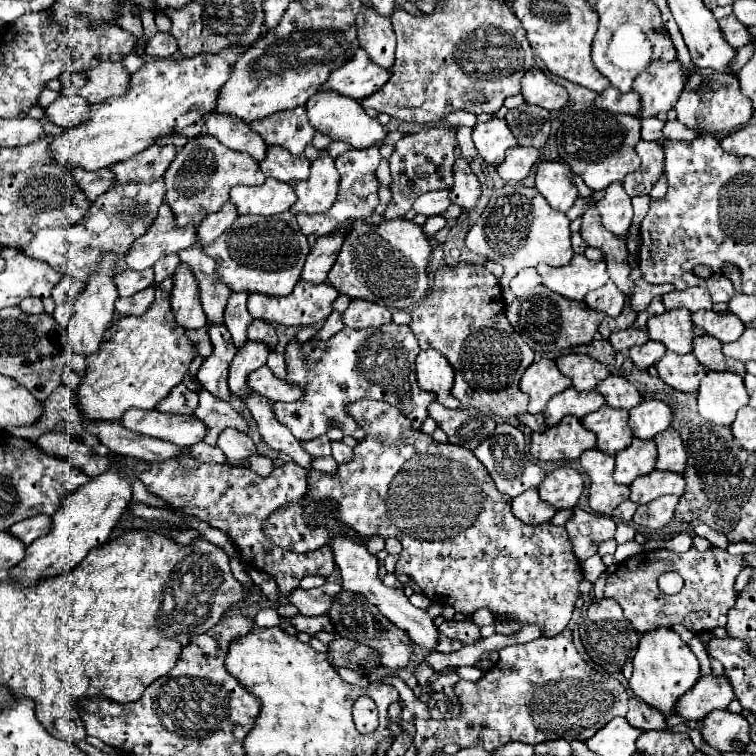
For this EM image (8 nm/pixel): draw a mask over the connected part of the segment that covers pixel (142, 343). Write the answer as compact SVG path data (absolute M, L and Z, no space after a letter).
M166 279L156 289L156 299L144 315L120 317L106 331L106 341L98 355L86 357L88 373L76 389L76 403L86 419L118 421L130 407L154 409L158 401L182 383L190 363L198 355L194 343L184 337L182 325L174 321L170 309L172 279Z

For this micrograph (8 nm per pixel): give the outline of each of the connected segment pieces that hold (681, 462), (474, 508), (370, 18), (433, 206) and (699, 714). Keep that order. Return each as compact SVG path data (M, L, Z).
M664 429L662 433L658 433L658 437L654 437L656 447L658 447L658 461L656 461L656 469L660 471L674 471L674 473L682 473L686 467L686 449L682 445L682 439L678 435L676 429Z
M358 399L348 409L360 427L364 427L366 437L354 447L354 457L346 465L338 465L336 475L310 471L310 493L314 497L334 497L342 525L358 533L364 541L370 537L396 537L402 543L396 575L408 575L430 601L452 605L464 615L486 607L496 615L510 615L522 625L538 623L544 627L542 635L546 637L562 633L580 597L578 585L584 579L566 527L552 523L526 525L518 521L512 515L510 499L498 493L486 467L480 465L472 451L450 443L436 443L430 435L412 429L410 419L398 407L386 401Z
M362 5L356 17L358 41L366 49L370 59L382 67L394 65L396 51L396 33L392 29L390 17L374 13L374 5Z
M434 191L434 193L426 193L422 197L418 197L414 201L414 209L416 213L422 213L426 217L432 215L440 215L450 207L450 199L448 199L448 191Z
M706 675L698 679L694 689L680 697L678 715L690 721L700 721L714 709L726 709L732 699L734 691L726 677Z

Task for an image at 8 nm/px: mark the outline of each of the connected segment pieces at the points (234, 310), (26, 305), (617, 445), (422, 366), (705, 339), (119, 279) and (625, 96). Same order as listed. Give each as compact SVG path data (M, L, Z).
M232 293L226 305L226 313L224 313L224 325L228 327L236 347L242 347L248 341L246 329L252 323L252 317L246 309L246 301L248 301L246 293Z
M26 297L22 303L20 303L20 309L24 311L24 313L42 313L44 311L44 305L42 305L42 299L38 299L38 297Z
M602 405L598 411L582 417L582 425L596 435L596 447L608 455L616 455L632 443L628 411L624 409Z
M434 349L420 351L418 359L416 359L416 377L418 377L420 389L436 393L436 399L444 407L448 407L448 409L460 407L460 401L456 397L452 397L452 393L450 393L450 389L454 385L454 369L442 353L438 353Z
M710 335L694 337L692 353L700 361L700 365L704 365L706 369L712 369L712 371L726 369L726 357L722 355L722 343L716 337L710 337Z
M126 269L124 273L114 277L114 285L118 289L120 297L130 297L146 287L152 287L154 281L154 271L146 269L146 271L134 271L134 269Z
M608 87L602 95L594 99L594 105L600 109L608 109L610 113L628 113L636 115L640 111L640 97L636 91L618 93L618 89Z

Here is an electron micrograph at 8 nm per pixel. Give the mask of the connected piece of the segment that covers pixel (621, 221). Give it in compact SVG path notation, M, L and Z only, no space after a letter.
M614 183L606 189L606 195L598 201L602 225L614 235L626 235L632 223L632 205L622 183Z

